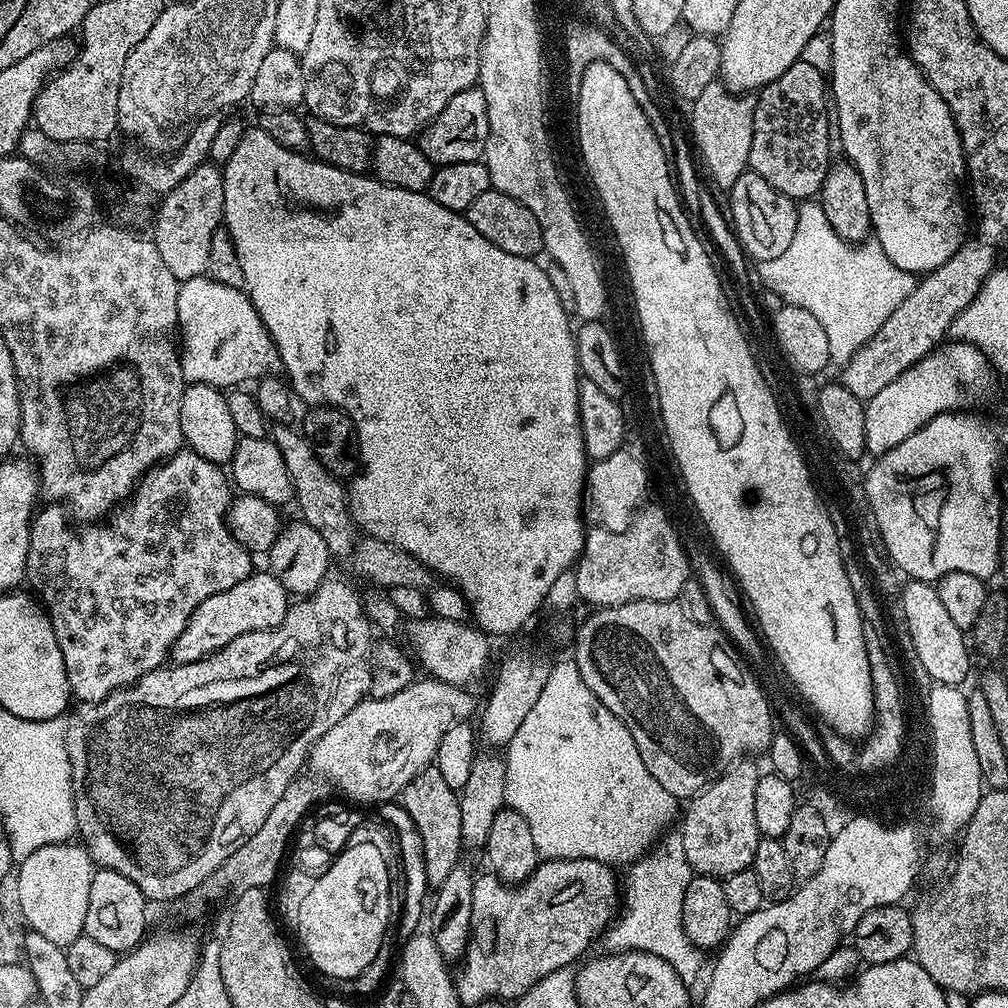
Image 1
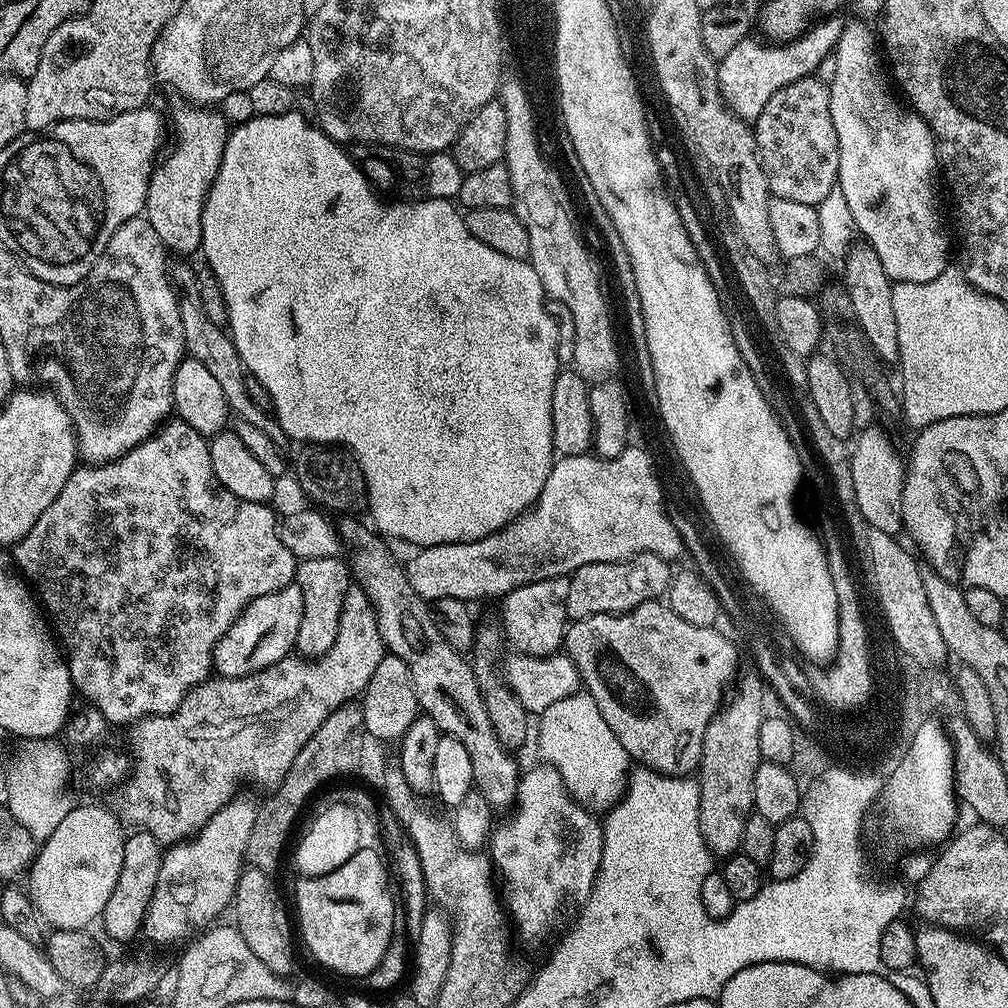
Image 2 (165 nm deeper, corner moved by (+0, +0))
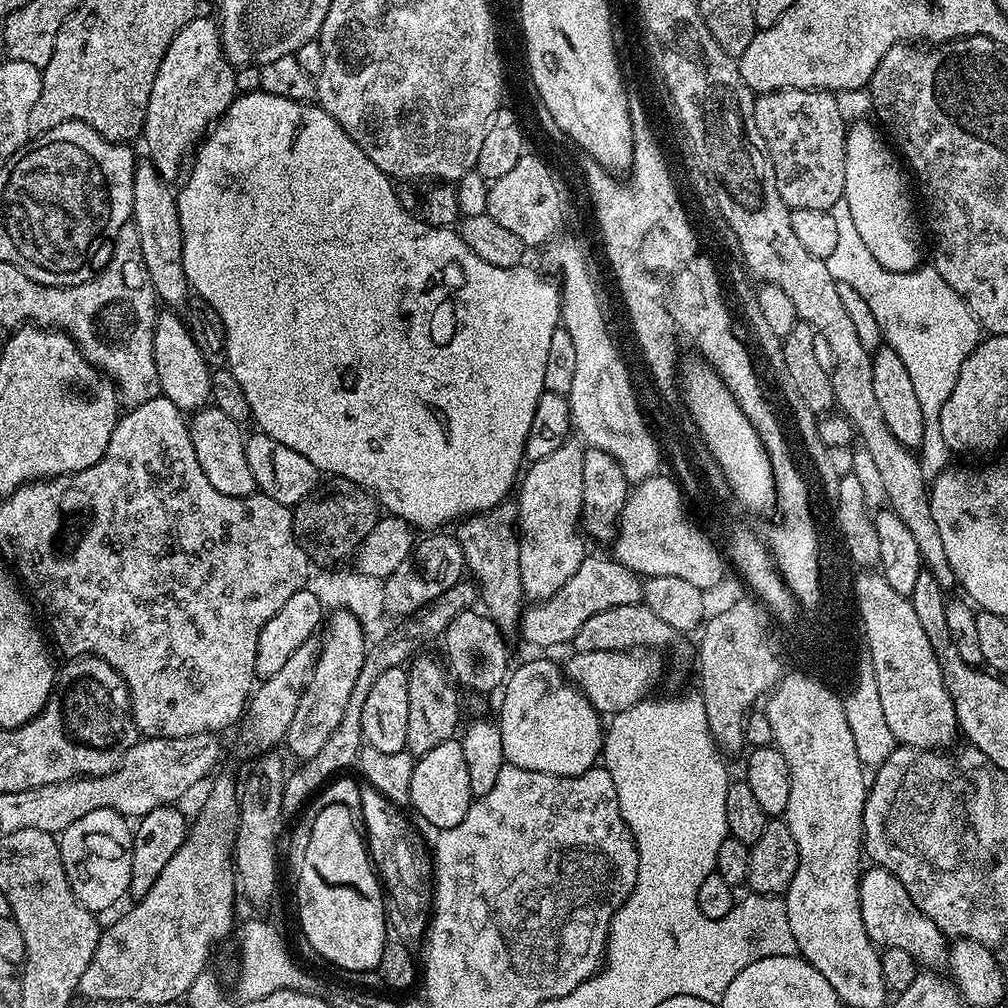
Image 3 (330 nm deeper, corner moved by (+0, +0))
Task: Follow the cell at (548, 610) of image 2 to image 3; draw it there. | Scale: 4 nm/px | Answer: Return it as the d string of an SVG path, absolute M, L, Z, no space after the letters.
M570 438L554 454L531 461L519 481L520 569L522 590L529 601L539 602L558 594L584 561L586 536L580 519L584 449L579 439Z

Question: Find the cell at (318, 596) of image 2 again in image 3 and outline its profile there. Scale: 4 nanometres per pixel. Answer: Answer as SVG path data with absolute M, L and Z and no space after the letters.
M345 610L333 611L329 616L332 617L329 620L327 617L322 628L324 641L319 641L316 664L308 677L308 685L298 698L298 710L294 710L294 722L290 722L286 737L286 748L300 762L314 758L314 754L326 746L330 734L338 730L338 722L342 722L342 714L346 714L346 702L350 702L350 693L354 690L354 682L358 682L364 661L363 626L358 618Z

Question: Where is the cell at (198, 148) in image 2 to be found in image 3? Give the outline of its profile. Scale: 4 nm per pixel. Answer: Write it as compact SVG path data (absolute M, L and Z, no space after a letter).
M203 14L193 16L170 42L146 106L142 141L148 147L147 159L167 182L179 181L190 157L206 133L223 117L238 95L235 86L237 69L224 56L217 21Z

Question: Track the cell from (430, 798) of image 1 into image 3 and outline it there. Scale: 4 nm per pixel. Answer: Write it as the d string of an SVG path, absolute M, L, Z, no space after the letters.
M422 655L412 656L406 668L410 694L406 718L406 749L416 758L434 750L434 746L442 746L442 742L453 739L462 724L460 696L456 693L458 688L453 677L441 665L440 669L430 657Z

